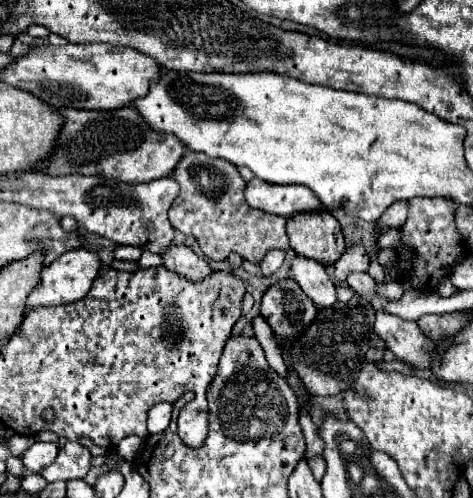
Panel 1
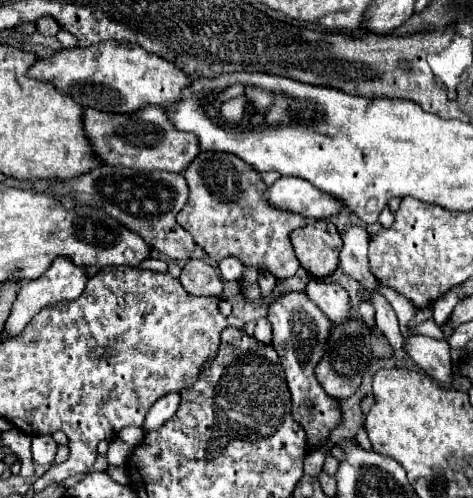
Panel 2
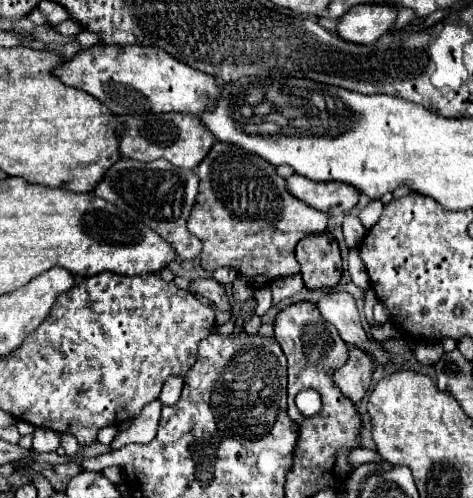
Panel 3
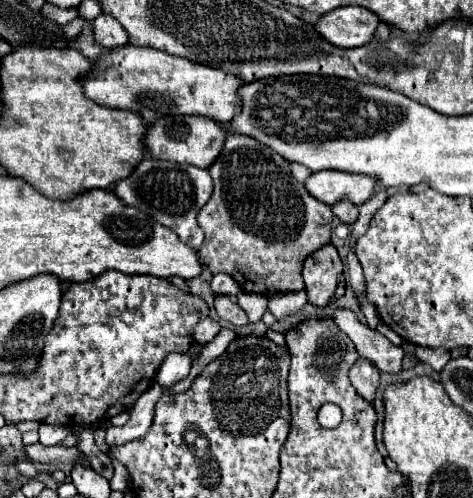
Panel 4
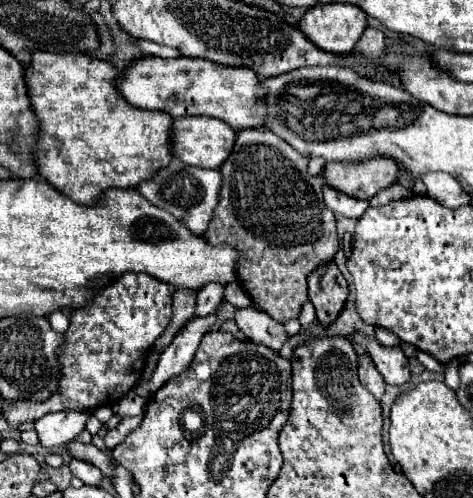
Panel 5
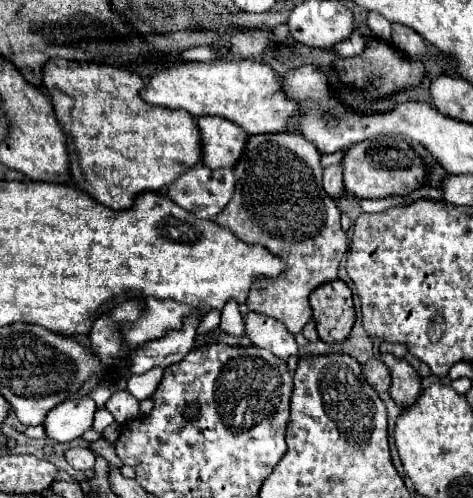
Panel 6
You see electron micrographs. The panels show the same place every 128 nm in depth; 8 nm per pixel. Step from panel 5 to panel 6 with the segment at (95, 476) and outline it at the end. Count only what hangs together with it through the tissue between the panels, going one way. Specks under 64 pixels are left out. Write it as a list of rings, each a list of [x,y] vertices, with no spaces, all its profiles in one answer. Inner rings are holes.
[[[70,448],[66,450],[66,460],[74,470],[80,472],[94,468],[94,452],[90,448]]]

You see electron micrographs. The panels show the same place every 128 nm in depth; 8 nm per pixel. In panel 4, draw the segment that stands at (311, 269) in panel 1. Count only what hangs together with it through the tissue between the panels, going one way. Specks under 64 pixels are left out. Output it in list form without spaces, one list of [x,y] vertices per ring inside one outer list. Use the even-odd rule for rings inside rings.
[[[338,308],[332,316],[336,326],[354,342],[356,352],[370,360],[380,372],[396,374],[402,366],[402,348],[394,346],[380,332],[364,326],[350,308]]]

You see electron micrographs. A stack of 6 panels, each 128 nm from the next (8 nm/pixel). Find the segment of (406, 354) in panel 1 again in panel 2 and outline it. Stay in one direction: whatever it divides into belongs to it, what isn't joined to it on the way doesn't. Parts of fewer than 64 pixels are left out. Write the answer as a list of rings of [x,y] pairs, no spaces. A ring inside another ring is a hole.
[[[420,334],[404,336],[404,352],[420,366],[428,376],[440,382],[450,382],[454,366],[450,358],[450,346],[444,340],[434,340]]]

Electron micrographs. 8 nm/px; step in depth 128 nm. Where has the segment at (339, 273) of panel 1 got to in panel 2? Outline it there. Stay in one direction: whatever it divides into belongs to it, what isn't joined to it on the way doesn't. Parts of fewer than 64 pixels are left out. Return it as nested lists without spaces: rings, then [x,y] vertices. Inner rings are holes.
[[[352,226],[342,236],[344,248],[340,254],[340,268],[346,276],[364,282],[370,290],[378,290],[376,278],[368,266],[368,232],[360,226]]]

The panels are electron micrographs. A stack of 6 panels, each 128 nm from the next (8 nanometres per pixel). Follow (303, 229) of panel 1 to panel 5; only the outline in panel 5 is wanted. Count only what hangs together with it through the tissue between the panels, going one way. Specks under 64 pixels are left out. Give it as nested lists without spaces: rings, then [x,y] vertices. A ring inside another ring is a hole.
[[[330,260],[328,264],[320,264],[316,272],[310,272],[308,288],[310,288],[310,302],[316,308],[318,322],[328,326],[330,322],[336,320],[336,316],[344,308],[348,296],[348,284],[340,274],[336,262]]]

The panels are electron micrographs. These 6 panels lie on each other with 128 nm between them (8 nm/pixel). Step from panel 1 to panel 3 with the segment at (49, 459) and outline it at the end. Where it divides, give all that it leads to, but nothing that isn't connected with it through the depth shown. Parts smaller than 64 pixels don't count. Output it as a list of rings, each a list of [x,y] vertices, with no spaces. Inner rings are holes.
[[[36,428],[34,430],[34,440],[32,440],[32,450],[34,452],[56,452],[60,446],[58,434],[48,428]]]

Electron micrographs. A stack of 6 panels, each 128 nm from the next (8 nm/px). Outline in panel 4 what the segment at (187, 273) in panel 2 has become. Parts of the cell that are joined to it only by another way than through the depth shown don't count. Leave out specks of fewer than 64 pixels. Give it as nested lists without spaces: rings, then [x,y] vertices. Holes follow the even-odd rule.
[[[214,296],[214,308],[222,320],[232,322],[234,326],[246,326],[248,324],[244,310],[236,302],[232,302],[228,296]]]

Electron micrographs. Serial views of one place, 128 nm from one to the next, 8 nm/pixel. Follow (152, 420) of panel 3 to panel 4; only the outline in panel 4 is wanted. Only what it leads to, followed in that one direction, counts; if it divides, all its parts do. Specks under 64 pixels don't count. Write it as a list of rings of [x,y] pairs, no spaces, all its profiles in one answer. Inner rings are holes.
[[[154,382],[150,386],[150,390],[144,392],[136,400],[136,404],[130,412],[130,420],[120,428],[110,426],[106,430],[106,444],[108,446],[122,446],[122,444],[128,444],[132,440],[140,440],[142,436],[146,436],[152,426],[152,420],[154,420],[154,406],[162,394],[166,394],[166,392]]]

